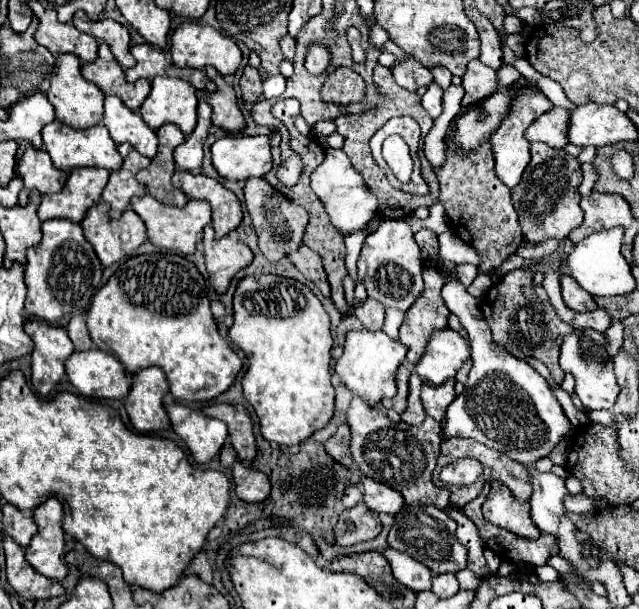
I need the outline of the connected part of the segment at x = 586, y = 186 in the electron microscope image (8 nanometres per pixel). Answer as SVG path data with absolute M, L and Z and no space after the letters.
M592 163L582 165L582 185L580 185L580 195L582 197L584 197L584 195L588 195L588 193L592 191L592 187L594 187L596 179L598 179L598 173L594 171Z

